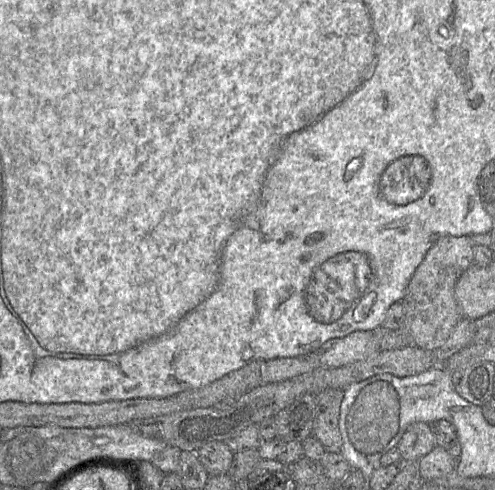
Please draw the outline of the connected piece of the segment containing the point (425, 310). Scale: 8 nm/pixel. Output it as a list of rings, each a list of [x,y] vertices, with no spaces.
[[[443,236],[426,253],[416,268],[400,301],[404,307],[401,330],[412,338],[412,345],[425,350],[441,347],[463,318],[455,298],[455,285],[460,275],[474,263],[474,244],[470,236]]]

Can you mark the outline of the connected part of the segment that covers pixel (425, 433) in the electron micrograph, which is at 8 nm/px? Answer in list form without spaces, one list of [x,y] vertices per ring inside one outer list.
[[[425,422],[411,424],[401,437],[397,449],[404,462],[418,462],[436,446],[431,425]]]

